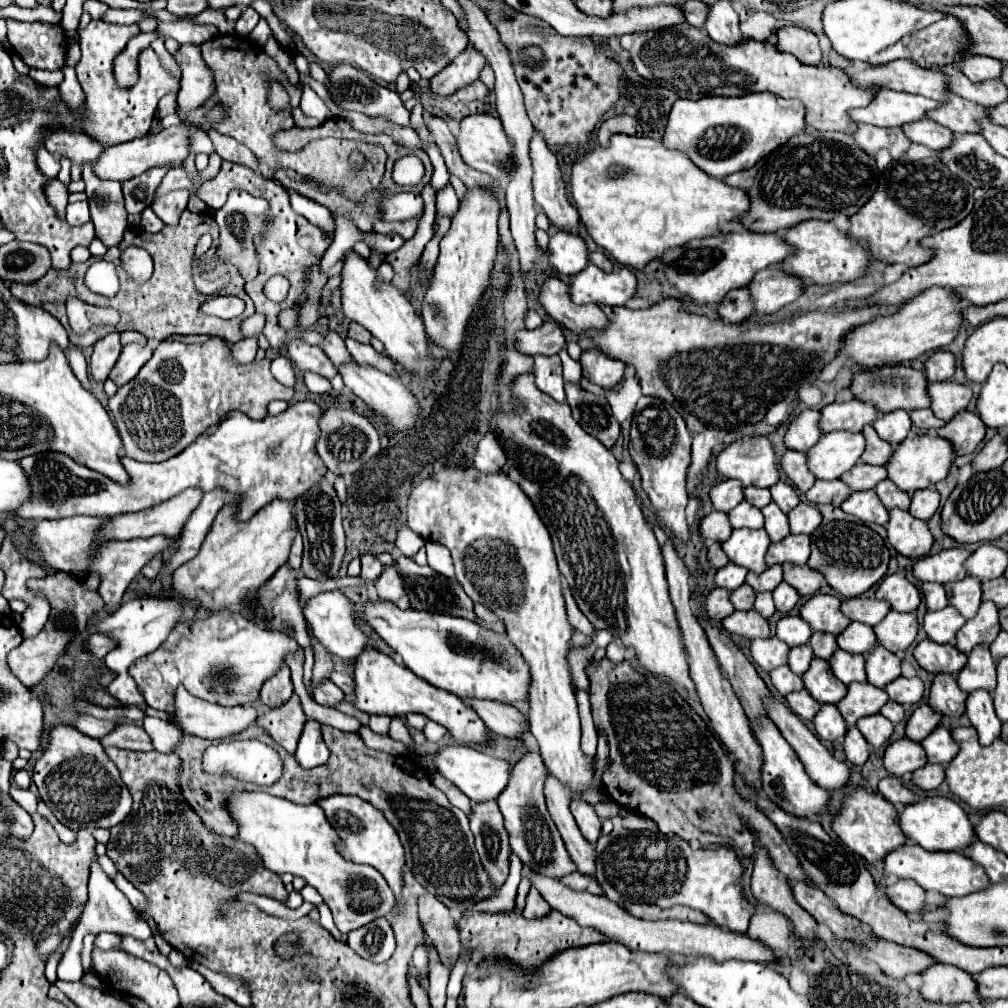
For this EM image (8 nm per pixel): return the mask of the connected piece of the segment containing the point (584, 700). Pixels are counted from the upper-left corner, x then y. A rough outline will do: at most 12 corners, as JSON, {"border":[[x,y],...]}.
{"border":[[578,691],[581,749],[594,758],[598,736],[589,693]]}

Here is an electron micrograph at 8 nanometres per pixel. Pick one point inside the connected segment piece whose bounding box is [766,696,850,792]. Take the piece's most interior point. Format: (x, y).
(827, 772)

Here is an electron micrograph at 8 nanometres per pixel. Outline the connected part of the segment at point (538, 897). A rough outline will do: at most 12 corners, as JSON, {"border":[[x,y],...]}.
{"border":[[532,886],[526,898],[524,916],[540,918],[550,904]]}

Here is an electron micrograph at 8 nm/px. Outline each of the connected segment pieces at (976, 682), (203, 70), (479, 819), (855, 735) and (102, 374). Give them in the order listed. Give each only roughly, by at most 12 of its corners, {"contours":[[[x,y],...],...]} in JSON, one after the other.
{"contours":[[[976,646],[956,676],[964,692],[996,686],[988,646]],[[180,46],[178,106],[188,118],[216,90],[200,46]],[[494,800],[476,804],[470,826],[494,888],[508,878],[508,832]],[[856,726],[844,736],[846,760],[862,766],[870,754],[868,742]],[[120,336],[96,342],[90,360],[92,380],[106,382],[118,362]]]}

